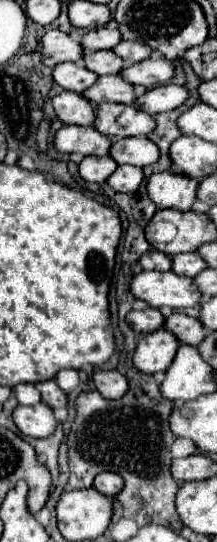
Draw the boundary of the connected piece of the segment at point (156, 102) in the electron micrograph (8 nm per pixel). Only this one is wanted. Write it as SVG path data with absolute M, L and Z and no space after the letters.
M167 84L167 86L155 86L149 88L147 92L143 92L137 100L135 100L135 108L147 112L147 114L159 114L159 112L169 112L175 110L177 106L181 106L187 100L187 90L185 86L175 86L175 84Z

